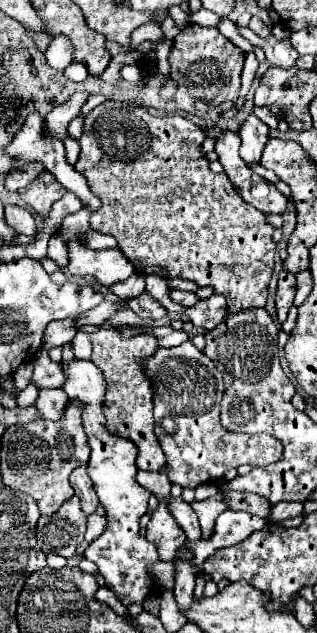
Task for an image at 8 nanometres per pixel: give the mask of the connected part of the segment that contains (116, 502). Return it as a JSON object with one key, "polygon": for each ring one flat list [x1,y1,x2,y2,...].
{"polygon":[[73,359,69,365,63,367,67,381,63,385,63,391,69,399,79,399,85,405,83,421,85,421,85,433,91,447,91,459,87,463,89,477,93,481,93,489,97,491,97,497,101,505,107,511,107,527,105,531,85,549,85,559,93,561,99,567,99,573,103,575,105,583,113,589,113,593,119,597,119,601,129,605,143,605,147,599,151,599,157,593,157,583,151,573,151,567,159,563,157,545,151,545,147,537,139,533,139,519,147,513,147,499,149,491,141,487,135,479,137,475,137,447,133,441,117,437,107,433,103,427,103,395,105,395,105,379,101,371,91,361,77,361]]}

